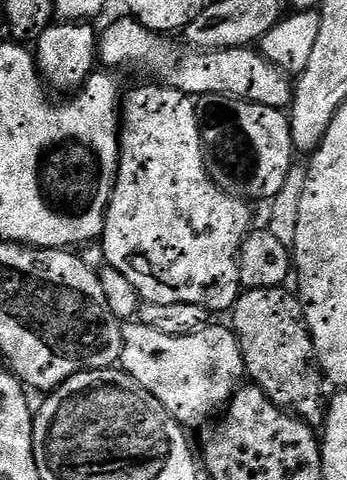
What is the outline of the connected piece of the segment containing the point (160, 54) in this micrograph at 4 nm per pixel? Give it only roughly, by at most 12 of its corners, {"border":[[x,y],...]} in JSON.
{"border":[[116,19],[98,39],[113,72],[141,71],[193,97],[284,111],[293,80],[259,50],[183,51]]}

